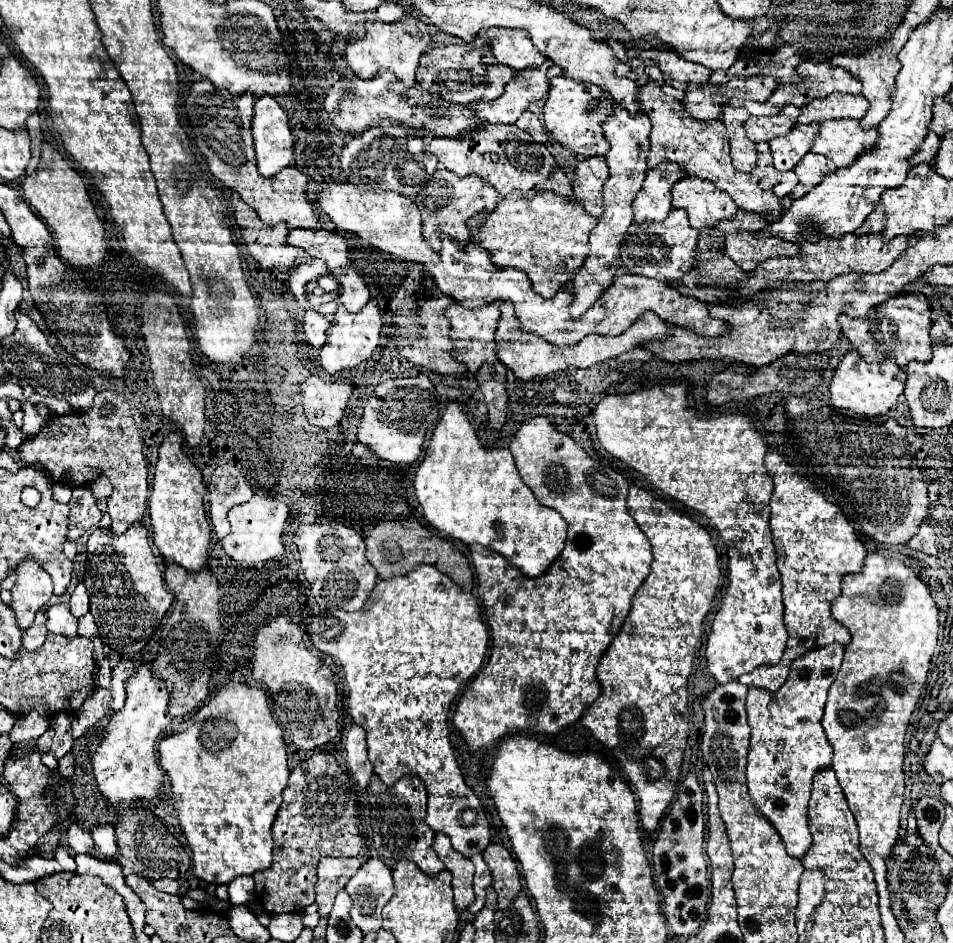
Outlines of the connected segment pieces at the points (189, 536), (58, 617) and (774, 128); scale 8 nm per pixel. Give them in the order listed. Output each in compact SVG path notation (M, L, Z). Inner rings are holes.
M170 432L158 452L150 494L150 526L154 544L168 562L182 566L188 572L200 572L208 566L210 526L204 508L202 474L184 454L182 436L178 432Z
M52 604L46 610L48 616L48 630L54 634L62 634L66 638L78 636L78 618L70 614L66 604Z
M782 108L776 116L750 116L744 122L744 130L752 142L770 142L776 136L784 136L796 124L796 112L790 114Z

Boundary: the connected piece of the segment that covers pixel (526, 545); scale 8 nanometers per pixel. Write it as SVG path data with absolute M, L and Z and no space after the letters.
M458 402L450 403L442 414L432 440L426 448L426 456L418 468L418 476L414 482L414 490L418 502L424 510L424 518L436 528L440 536L454 538L464 542L466 546L480 544L484 548L496 550L502 554L516 570L524 572L528 578L542 576L550 564L560 556L566 542L566 520L546 506L542 506L532 490L522 482L514 458L508 448L488 450L478 444L474 426L468 422Z

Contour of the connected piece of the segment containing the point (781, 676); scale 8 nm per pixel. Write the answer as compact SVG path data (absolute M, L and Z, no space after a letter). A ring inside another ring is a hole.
M774 450L774 460L764 462L764 466L774 480L770 528L784 586L784 624L788 630L788 644L780 664L772 668L756 668L754 672L740 676L738 682L776 692L786 680L792 660L832 642L848 646L850 632L830 616L830 604L842 592L842 576L858 572L864 566L866 548L840 508L828 502L808 480L802 480L780 452Z

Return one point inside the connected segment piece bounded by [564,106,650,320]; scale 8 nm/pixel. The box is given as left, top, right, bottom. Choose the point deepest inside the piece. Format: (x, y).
(627, 135)

